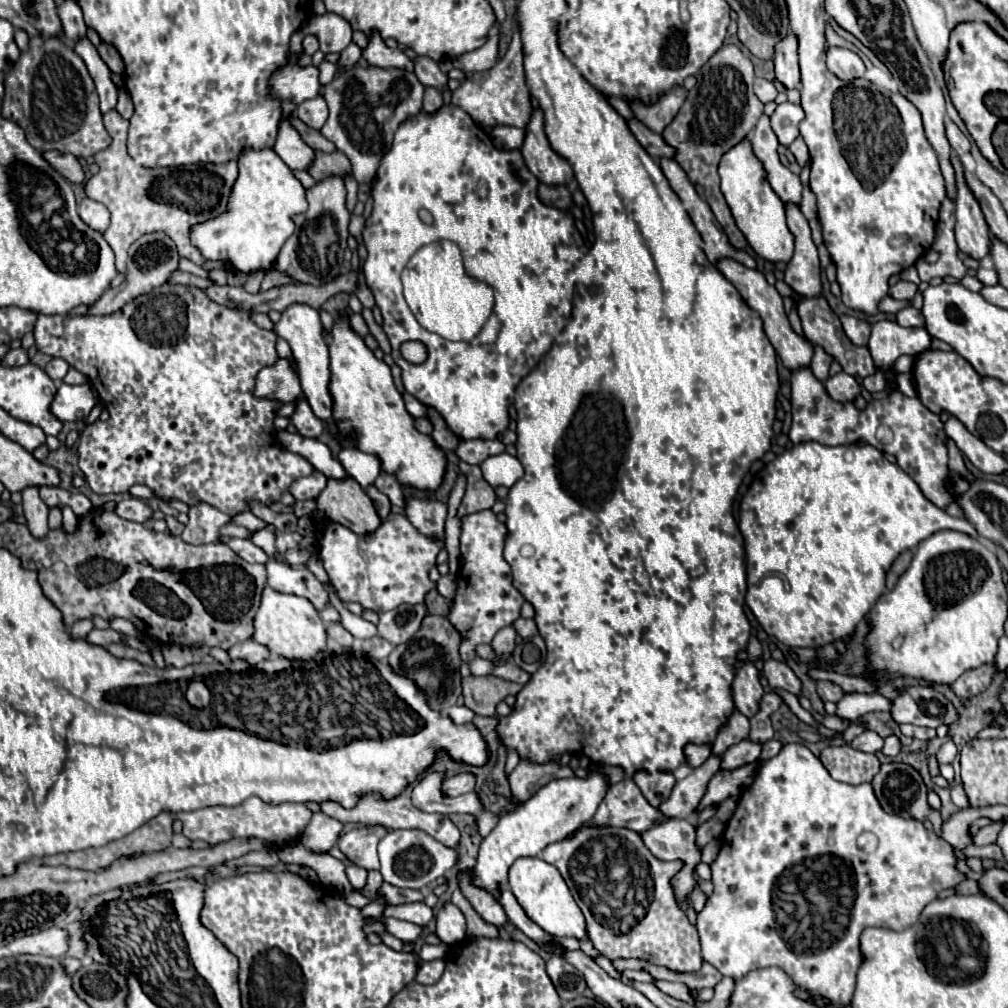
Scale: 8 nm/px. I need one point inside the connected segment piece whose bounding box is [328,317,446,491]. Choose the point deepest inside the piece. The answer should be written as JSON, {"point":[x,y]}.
{"point":[368,410]}

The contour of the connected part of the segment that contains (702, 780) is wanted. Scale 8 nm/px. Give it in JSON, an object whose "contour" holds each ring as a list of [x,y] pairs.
{"contour":[[[712,755],[708,757],[700,767],[696,767],[688,777],[680,779],[676,787],[672,789],[672,795],[660,805],[660,811],[666,817],[678,817],[678,819],[688,819],[700,799],[706,793],[708,781],[714,777],[714,773],[720,769],[720,757]]]}

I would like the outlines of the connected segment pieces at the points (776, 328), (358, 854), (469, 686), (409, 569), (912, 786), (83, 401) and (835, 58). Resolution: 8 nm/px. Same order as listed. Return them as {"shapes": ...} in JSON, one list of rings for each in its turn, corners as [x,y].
{"shapes":[[[[722,259],[722,261],[718,263],[718,269],[720,269],[722,275],[738,289],[738,293],[742,295],[742,299],[746,301],[746,305],[748,305],[750,309],[754,309],[754,311],[762,317],[762,321],[764,321],[764,331],[766,331],[772,347],[776,349],[778,357],[782,359],[784,367],[790,369],[790,371],[808,367],[810,361],[812,361],[812,355],[814,355],[814,347],[812,347],[812,343],[810,343],[806,337],[794,333],[794,329],[792,329],[792,325],[790,325],[788,317],[786,317],[782,297],[780,297],[780,293],[776,291],[776,287],[772,287],[772,285],[766,281],[764,273],[760,273],[760,271],[756,271],[756,269],[748,269],[748,267],[740,265],[740,263],[734,261],[734,259]]],[[[368,825],[368,827],[360,827],[360,829],[352,829],[346,831],[344,835],[340,835],[338,839],[338,847],[340,851],[346,855],[348,861],[352,861],[354,865],[372,871],[378,869],[378,841],[388,833],[388,829],[384,825]]],[[[486,675],[486,677],[464,677],[462,679],[464,689],[464,705],[482,717],[494,717],[496,705],[506,695],[516,695],[520,691],[518,683],[508,683],[500,677]]],[[[390,515],[376,531],[356,535],[340,523],[326,523],[318,537],[320,559],[338,589],[342,601],[356,601],[364,609],[376,613],[390,611],[400,603],[422,603],[424,595],[434,587],[428,571],[436,565],[436,555],[444,547],[416,531],[404,515]]],[[[886,763],[880,767],[878,775],[872,779],[872,787],[874,787],[874,795],[876,799],[880,801],[882,809],[890,815],[900,815],[900,817],[910,817],[910,819],[916,819],[916,821],[924,821],[928,819],[932,825],[934,825],[934,831],[936,835],[940,837],[940,829],[942,829],[942,817],[940,817],[940,811],[938,809],[932,809],[928,805],[928,791],[926,791],[926,785],[920,777],[920,773],[906,765],[906,763]]],[[[84,383],[84,385],[62,385],[52,401],[52,413],[60,419],[60,421],[86,421],[88,413],[92,411],[92,407],[96,405],[96,393],[92,389],[92,385]]],[[[830,47],[826,63],[828,63],[828,69],[842,81],[852,81],[852,79],[864,77],[864,71],[866,71],[862,59],[850,49]]]]}

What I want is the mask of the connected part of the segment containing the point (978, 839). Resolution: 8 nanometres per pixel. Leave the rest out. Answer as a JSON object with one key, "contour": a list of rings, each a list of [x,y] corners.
{"contour":[[[994,821],[994,823],[990,823],[988,827],[982,827],[974,837],[972,837],[972,841],[974,841],[974,845],[990,845],[990,843],[996,843],[996,837],[998,837],[998,831],[1000,831],[1000,823],[1002,821]]]}

